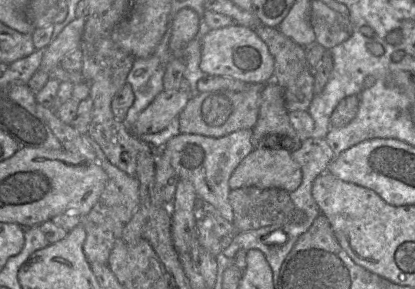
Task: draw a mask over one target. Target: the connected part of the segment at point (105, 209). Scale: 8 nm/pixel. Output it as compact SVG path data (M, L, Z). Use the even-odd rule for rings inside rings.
M107 156L99 164L108 176L105 188L91 211L82 217L81 224L86 230L84 253L89 263L108 264L109 255L117 240L122 238L123 229L139 207L139 181L113 165Z

